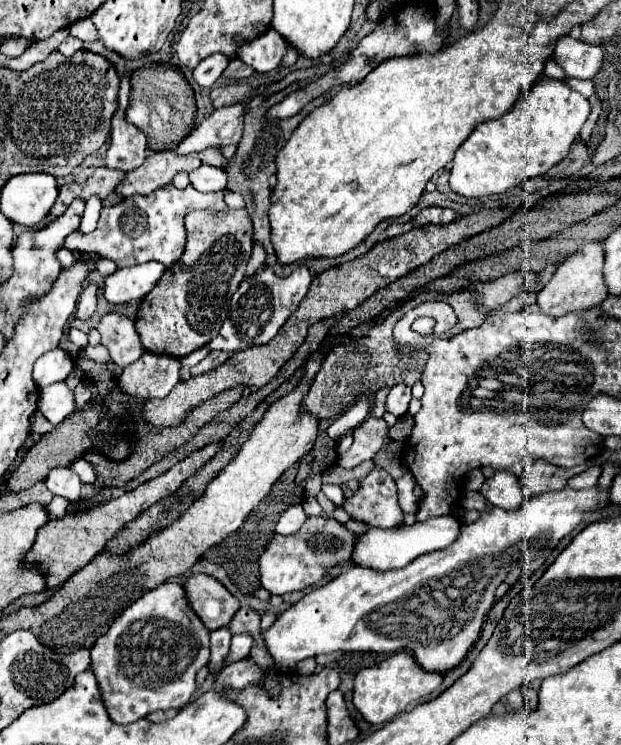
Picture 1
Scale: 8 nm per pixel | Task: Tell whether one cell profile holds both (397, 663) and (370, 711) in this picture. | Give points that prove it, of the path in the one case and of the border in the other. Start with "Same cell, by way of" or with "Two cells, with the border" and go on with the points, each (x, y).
Same cell, by way of (375, 703)

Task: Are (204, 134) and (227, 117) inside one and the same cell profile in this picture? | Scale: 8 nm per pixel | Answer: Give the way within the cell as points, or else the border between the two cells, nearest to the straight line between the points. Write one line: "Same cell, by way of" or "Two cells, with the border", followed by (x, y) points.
Same cell, by way of (214, 124)

